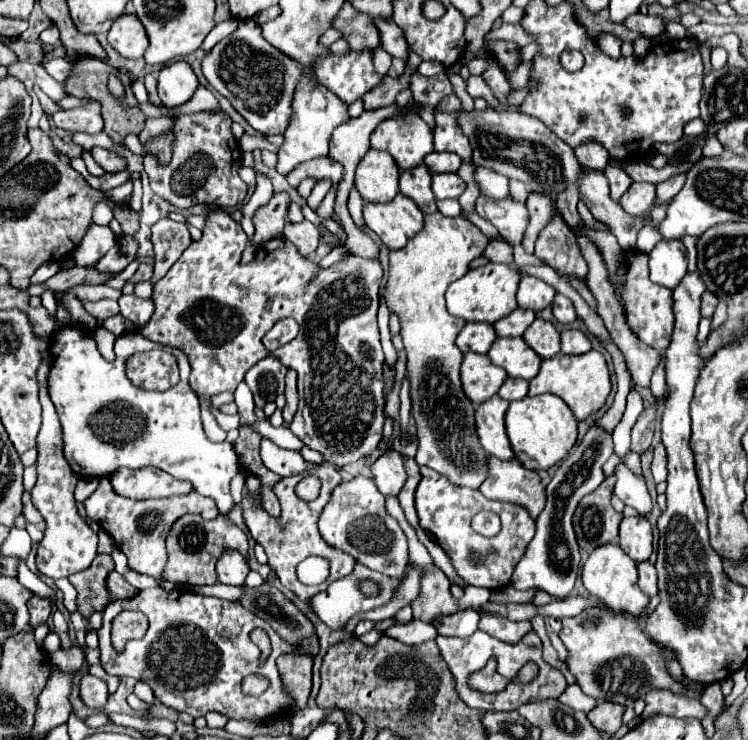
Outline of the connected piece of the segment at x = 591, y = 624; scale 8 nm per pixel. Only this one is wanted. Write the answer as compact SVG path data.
M591 607L579 617L563 619L559 637L569 649L569 671L577 677L579 687L595 699L629 703L651 689L669 689L687 699L701 699L703 695L705 685L691 681L685 675L683 681L679 681L667 671L667 663L677 661L675 651L667 649L667 645L657 645L649 635L645 635L639 617L617 613L609 607Z

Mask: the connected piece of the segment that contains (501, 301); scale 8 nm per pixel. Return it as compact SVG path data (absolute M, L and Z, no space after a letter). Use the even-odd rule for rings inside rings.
M487 263L485 267L469 269L467 275L457 279L455 283L449 285L445 299L447 299L447 309L451 315L465 319L465 322L483 322L494 324L497 319L509 315L513 309L517 309L515 293L517 293L519 271L509 265L495 265Z

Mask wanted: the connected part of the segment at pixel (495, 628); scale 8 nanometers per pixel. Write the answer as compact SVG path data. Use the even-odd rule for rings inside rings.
M487 611L479 613L479 629L483 629L485 633L507 641L507 643L517 643L529 629L531 625L527 621L519 621L519 623L511 623L511 619L503 619L501 615L487 615Z

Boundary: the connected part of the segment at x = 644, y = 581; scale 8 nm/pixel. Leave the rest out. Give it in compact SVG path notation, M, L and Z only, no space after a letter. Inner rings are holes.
M643 561L637 565L639 567L639 587L645 595L655 597L659 593L657 589L657 571L649 561Z

